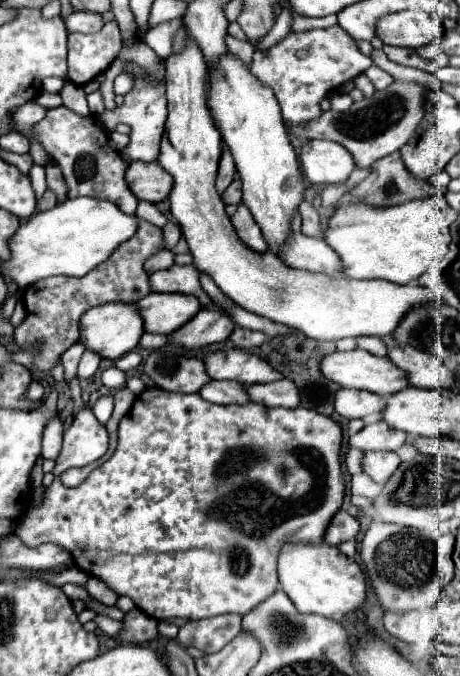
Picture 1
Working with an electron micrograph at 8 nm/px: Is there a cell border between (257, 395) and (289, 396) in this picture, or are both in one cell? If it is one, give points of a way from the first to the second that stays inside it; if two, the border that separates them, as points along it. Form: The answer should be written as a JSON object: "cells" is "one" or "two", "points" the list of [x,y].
{"cells":"one","points":[[258,394],[270,396]]}

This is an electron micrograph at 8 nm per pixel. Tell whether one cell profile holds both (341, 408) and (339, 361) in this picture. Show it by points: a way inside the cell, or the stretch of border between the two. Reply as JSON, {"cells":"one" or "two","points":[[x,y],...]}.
{"cells":"two","points":[[336,394],[340,394],[340,388],[348,388],[348,390],[365,390],[368,392],[375,392],[376,394],[385,397]]}

